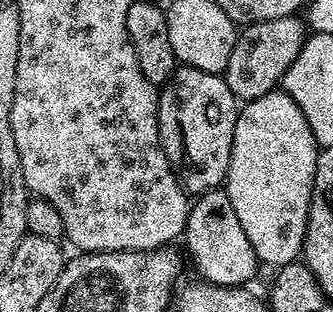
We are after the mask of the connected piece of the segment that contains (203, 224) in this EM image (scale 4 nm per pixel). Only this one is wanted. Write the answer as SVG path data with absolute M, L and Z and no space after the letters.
M225 189L209 190L193 199L186 221L185 242L185 253L188 258L190 253L195 268L211 286L245 287L246 281L260 269L256 252L248 236L244 236L244 228L240 228L240 219L232 209L232 200L228 200Z

